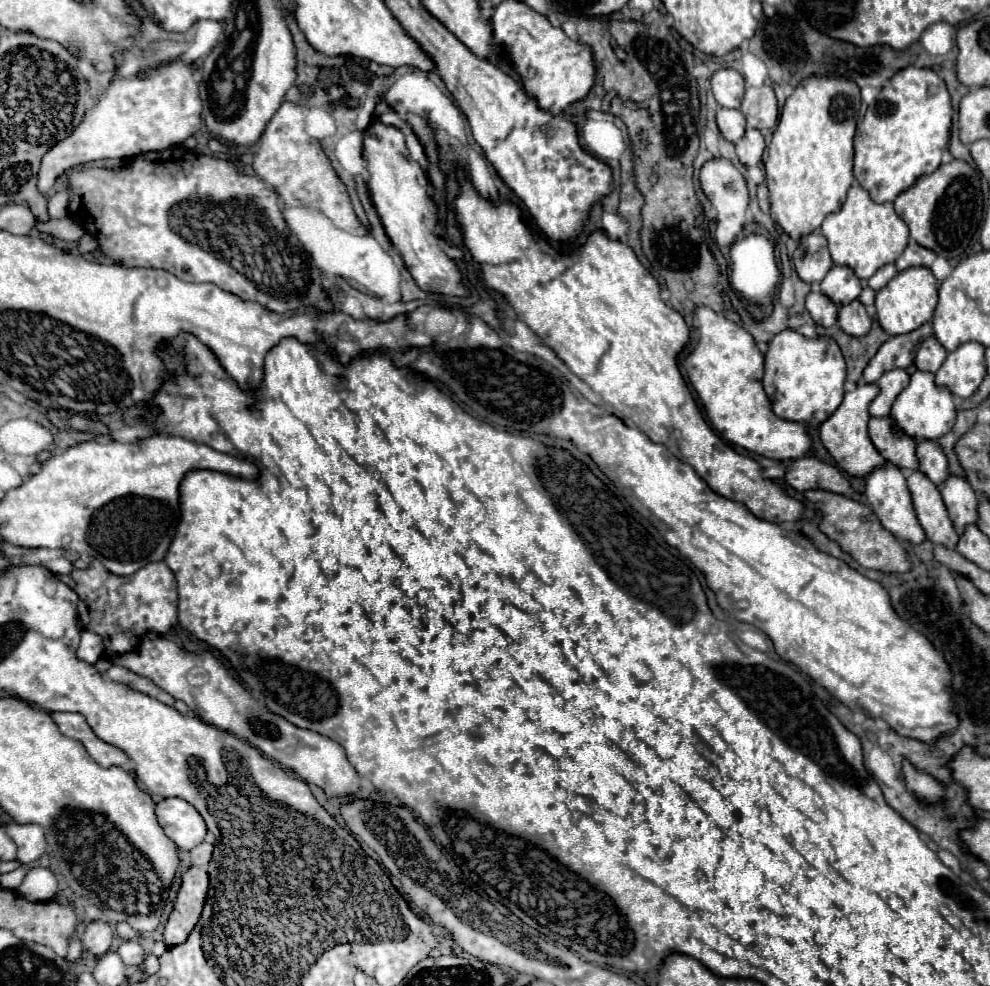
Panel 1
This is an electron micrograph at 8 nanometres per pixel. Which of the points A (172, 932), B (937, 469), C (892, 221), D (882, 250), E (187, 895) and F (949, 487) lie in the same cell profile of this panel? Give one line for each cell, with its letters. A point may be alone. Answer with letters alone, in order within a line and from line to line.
A E
B
C D
F

